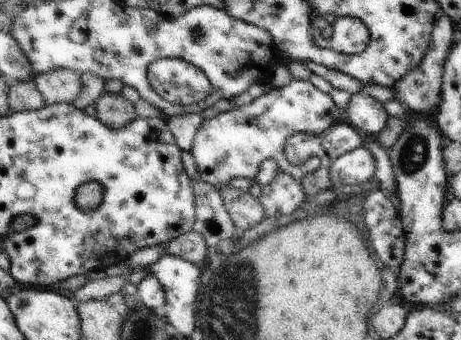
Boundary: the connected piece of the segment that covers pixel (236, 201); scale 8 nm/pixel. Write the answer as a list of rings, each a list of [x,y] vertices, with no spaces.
[[[226,186],[220,191],[223,205],[236,229],[241,232],[253,229],[264,219],[264,209],[259,199],[254,198],[249,191]]]

